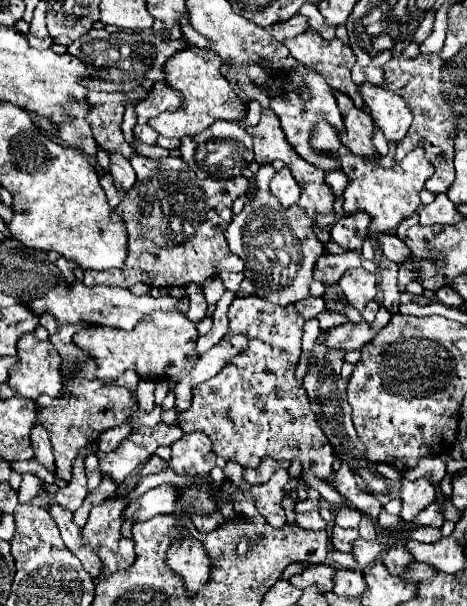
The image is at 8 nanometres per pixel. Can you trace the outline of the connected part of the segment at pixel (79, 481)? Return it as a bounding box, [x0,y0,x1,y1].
[55,456,89,512]

